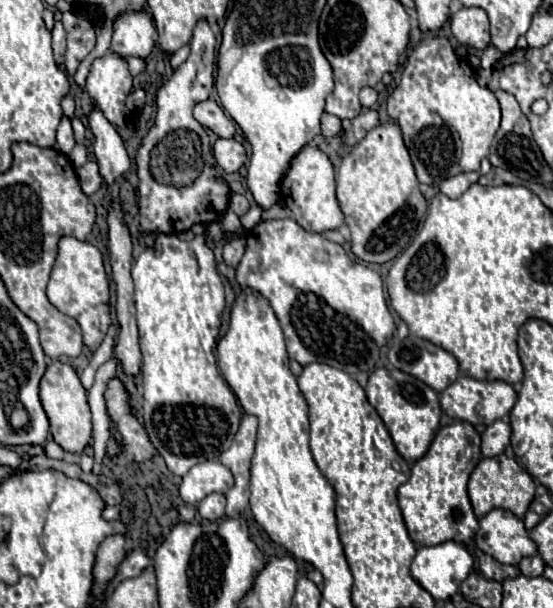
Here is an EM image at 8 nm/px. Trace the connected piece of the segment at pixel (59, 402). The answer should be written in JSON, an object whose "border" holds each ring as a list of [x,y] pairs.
{"border":[[[54,361],[48,365],[42,383],[40,383],[40,399],[44,405],[44,411],[50,419],[50,433],[52,439],[64,449],[68,455],[82,455],[84,449],[92,441],[92,415],[86,401],[86,391],[74,371],[72,365],[64,365],[60,361]]]}

